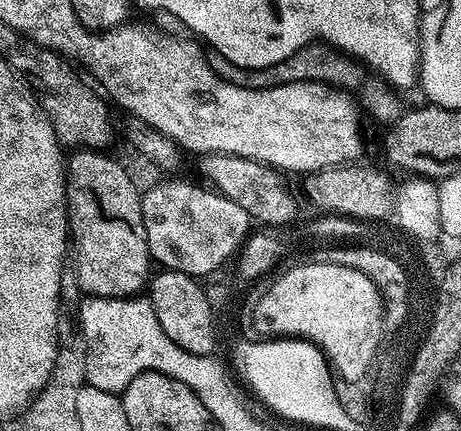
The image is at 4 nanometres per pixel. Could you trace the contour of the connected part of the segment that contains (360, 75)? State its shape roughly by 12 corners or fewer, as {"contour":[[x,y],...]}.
{"contour":[[309,44],[291,59],[259,70],[237,66],[218,51],[211,71],[240,88],[324,82],[355,91],[367,75],[362,66],[319,59]]}

